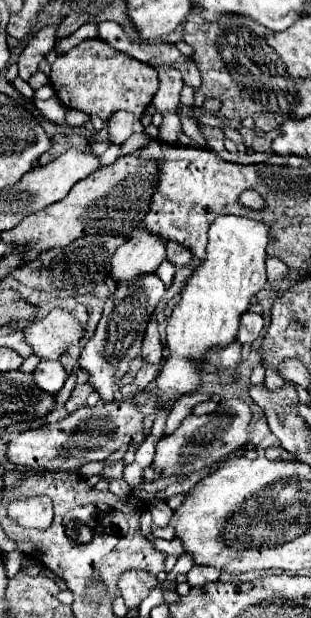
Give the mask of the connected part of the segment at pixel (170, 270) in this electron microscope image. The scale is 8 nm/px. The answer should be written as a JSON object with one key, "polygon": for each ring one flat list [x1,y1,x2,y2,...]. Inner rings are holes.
{"polygon":[[164,259,164,261,160,263,158,271,156,271,156,275,162,279,162,283,164,283,166,287,170,287,170,283,172,283,172,277,174,277,174,269,176,269,176,267,174,267,170,261,166,261,166,259]]}

